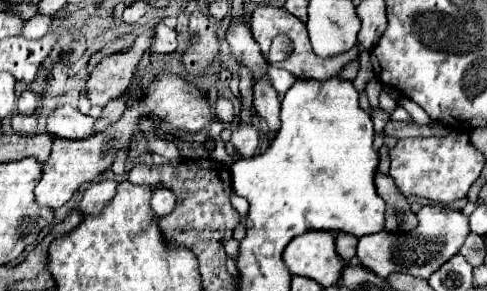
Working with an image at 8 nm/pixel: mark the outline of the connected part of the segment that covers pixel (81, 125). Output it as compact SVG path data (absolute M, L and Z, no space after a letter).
M61 105L47 115L47 131L63 139L85 139L93 135L95 119L83 115L71 105Z

